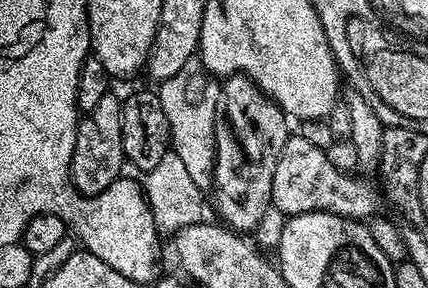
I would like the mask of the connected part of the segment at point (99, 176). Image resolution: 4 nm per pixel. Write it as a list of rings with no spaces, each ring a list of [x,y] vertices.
[[[109,92],[98,100],[93,110],[87,111],[76,123],[74,156],[70,164],[72,183],[80,194],[93,198],[106,192],[125,173],[126,159],[122,148],[122,98]]]

